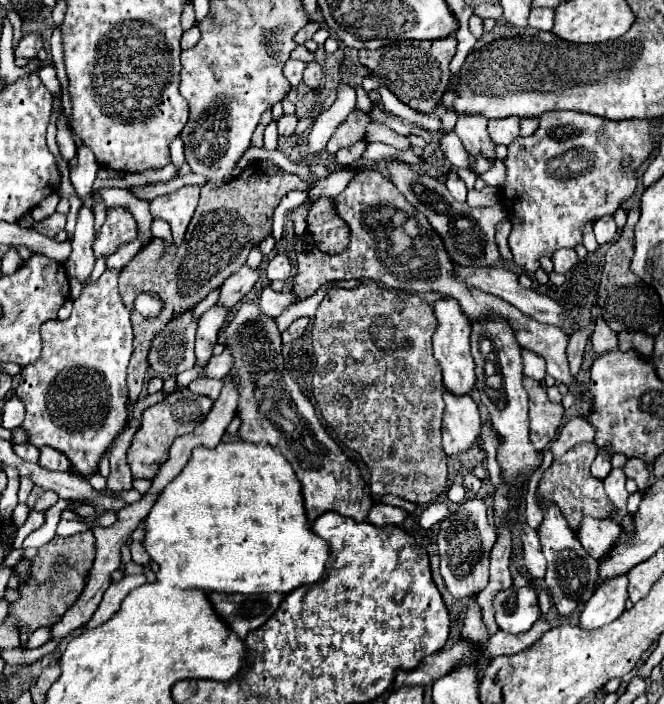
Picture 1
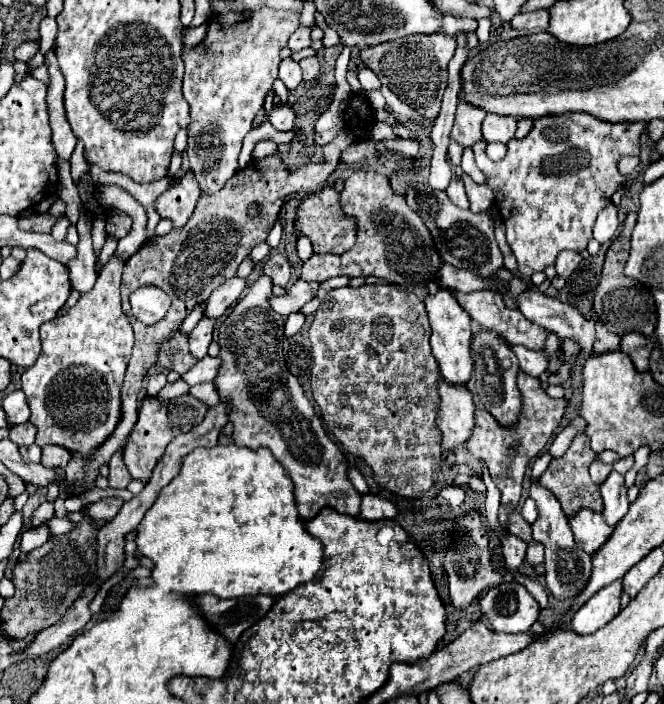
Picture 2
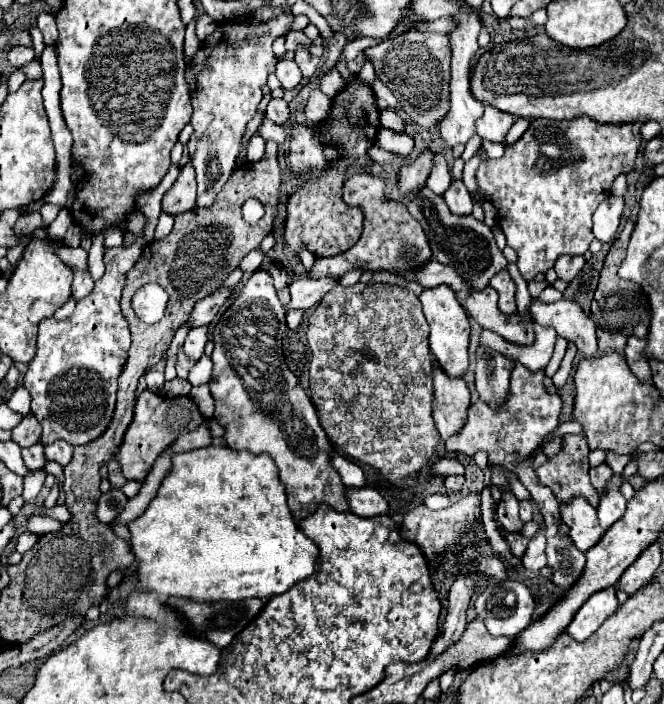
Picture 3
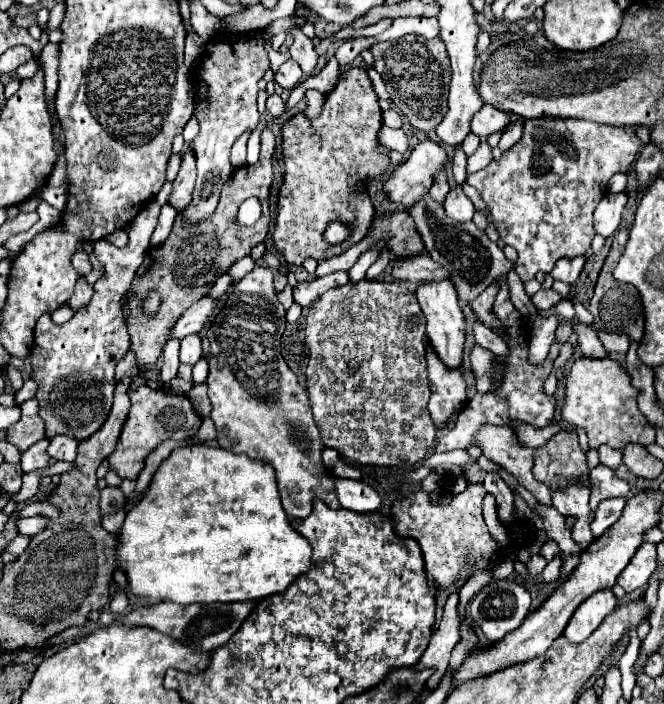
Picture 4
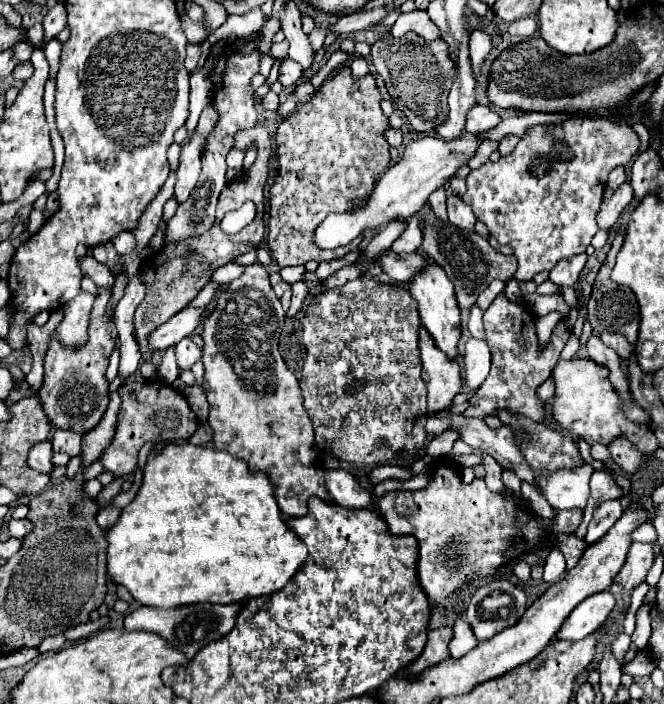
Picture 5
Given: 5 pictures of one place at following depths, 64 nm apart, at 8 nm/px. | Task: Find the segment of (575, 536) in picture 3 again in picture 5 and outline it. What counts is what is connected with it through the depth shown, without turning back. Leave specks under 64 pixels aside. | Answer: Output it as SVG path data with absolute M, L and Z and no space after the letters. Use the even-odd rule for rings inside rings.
M590 464L578 468L564 468L556 472L542 470L536 476L536 484L540 486L544 498L556 510L584 508L588 500L588 480L594 468Z

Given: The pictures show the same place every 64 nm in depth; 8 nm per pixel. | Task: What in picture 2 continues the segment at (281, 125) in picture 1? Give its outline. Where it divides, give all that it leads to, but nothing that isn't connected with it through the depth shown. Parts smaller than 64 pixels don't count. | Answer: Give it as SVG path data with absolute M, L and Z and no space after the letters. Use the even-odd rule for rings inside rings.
M278 104L278 106L272 106L272 110L270 110L270 122L274 124L276 130L282 130L282 132L292 130L294 118L296 116L288 104Z

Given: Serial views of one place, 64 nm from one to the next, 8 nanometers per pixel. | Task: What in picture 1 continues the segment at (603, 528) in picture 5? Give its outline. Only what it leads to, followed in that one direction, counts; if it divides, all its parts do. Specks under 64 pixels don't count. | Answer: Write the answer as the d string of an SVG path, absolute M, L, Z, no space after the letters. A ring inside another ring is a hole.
M612 468L612 472L604 478L604 490L606 490L606 496L610 498L612 502L612 508L614 508L614 514L612 514L612 520L616 520L620 524L620 520L624 518L624 512L626 510L626 498L628 498L628 492L624 488L624 482L626 482L626 476L620 468Z

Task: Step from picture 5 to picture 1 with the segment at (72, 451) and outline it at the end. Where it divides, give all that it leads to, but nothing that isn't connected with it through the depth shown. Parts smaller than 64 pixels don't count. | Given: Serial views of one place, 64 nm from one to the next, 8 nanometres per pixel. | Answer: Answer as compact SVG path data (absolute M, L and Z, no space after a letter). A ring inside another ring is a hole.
M50 446L40 448L40 460L38 460L38 464L42 468L46 468L46 470L62 470L62 472L68 470L68 458L60 450L50 448Z

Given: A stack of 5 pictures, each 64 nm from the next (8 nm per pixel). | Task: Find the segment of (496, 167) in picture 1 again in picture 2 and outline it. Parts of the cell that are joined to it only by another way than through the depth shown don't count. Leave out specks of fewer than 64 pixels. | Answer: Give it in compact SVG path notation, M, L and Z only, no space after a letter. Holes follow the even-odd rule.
M471 147L464 149L461 167L463 171L474 180L474 182L478 184L484 184L486 182L486 176L481 173L481 171L476 166L476 163L473 162L473 153Z

